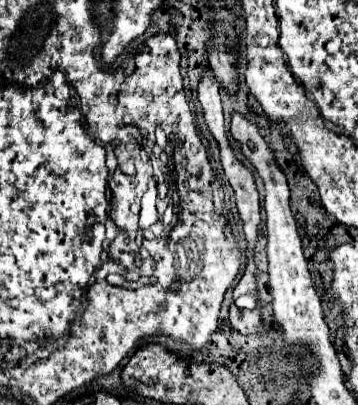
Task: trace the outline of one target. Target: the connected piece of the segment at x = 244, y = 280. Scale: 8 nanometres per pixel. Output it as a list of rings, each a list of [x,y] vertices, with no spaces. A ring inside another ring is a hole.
[[[249,260],[249,264],[247,264],[247,268],[245,268],[241,280],[239,280],[239,284],[233,290],[233,300],[237,300],[243,294],[249,294],[249,290],[255,290],[255,288],[257,288],[255,286],[255,264]]]

